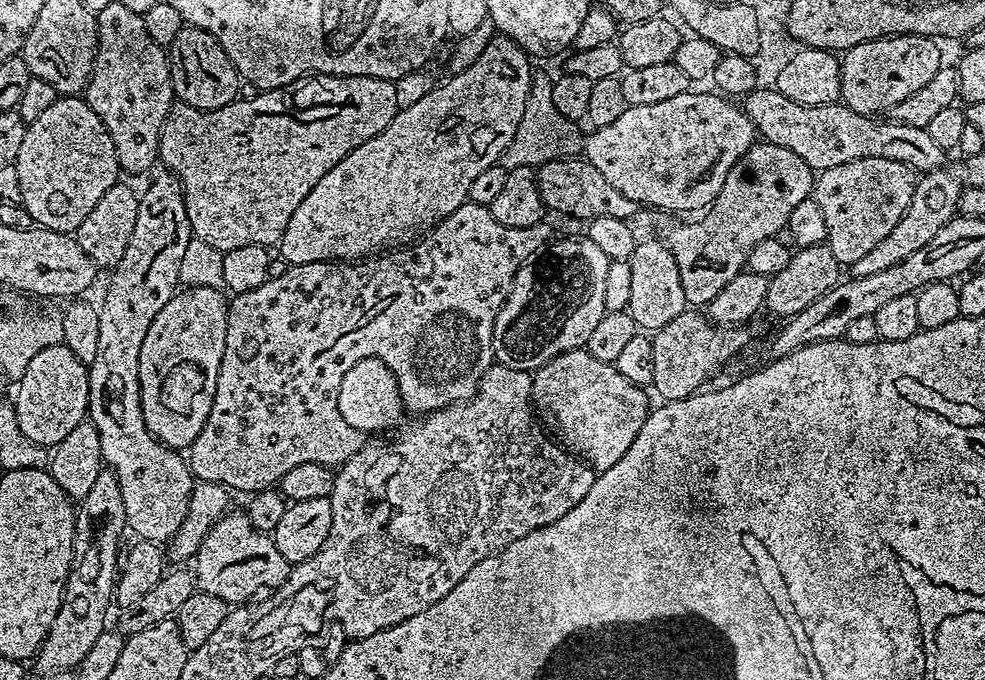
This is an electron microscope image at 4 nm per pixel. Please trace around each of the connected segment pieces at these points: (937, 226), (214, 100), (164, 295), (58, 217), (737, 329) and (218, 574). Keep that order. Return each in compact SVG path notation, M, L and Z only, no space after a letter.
M941 166L932 172L923 173L916 180L910 206L906 206L902 218L898 218L898 226L894 226L894 230L890 230L890 234L886 234L886 238L882 238L882 242L878 242L878 246L870 250L870 254L865 254L863 258L858 258L858 262L850 265L852 276L876 274L878 270L886 270L887 267L902 262L902 258L908 258L910 254L914 254L914 250L926 246L926 242L930 242L930 238L934 238L934 234L938 234L938 230L942 230L942 226L946 226L946 222L950 222L957 215L962 180L957 173L956 177L946 169L947 167Z
M185 26L182 30L178 30L178 38L174 38L174 42L166 51L172 90L179 103L209 112L231 104L241 95L240 73L230 62L226 50L222 50L220 43L206 30Z
M160 170L160 173L145 186L144 192L139 193L140 201L138 202L138 219L134 221L134 231L130 233L130 242L126 242L126 254L122 254L122 258L111 269L108 285L104 288L104 297L98 300L100 313L98 314L98 354L94 354L94 362L88 365L88 381L90 382L90 394L88 395L88 415L87 419L98 430L98 442L102 442L102 454L104 455L104 464L118 478L118 486L122 486L122 506L126 506L126 524L129 529L132 528L135 534L141 540L154 540L157 542L167 542L178 530L178 526L182 526L182 518L186 518L186 510L190 502L190 494L194 477L191 468L188 467L187 459L177 449L168 448L161 440L157 440L156 436L149 430L144 421L142 414L142 402L140 401L140 379L138 378L138 358L142 350L142 342L146 342L146 330L150 330L150 322L154 322L154 318L158 314L158 310L162 310L162 306L166 306L166 302L170 302L170 298L176 295L181 287L178 278L178 269L182 263L182 257L186 250L186 246L193 240L192 227L190 226L190 218L186 214L186 202L184 201L184 191L180 185L177 176L173 176L167 170Z
M76 94L61 95L54 106L48 107L39 118L27 121L15 165L18 186L22 189L20 203L30 214L33 225L69 234L76 233L78 226L82 226L82 221L86 219L86 214L98 206L102 194L106 194L106 190L110 190L110 186L118 183L122 176L110 130L106 130L102 118L90 110L88 101Z
M686 310L674 318L674 322L666 322L657 332L651 333L652 345L654 346L654 378L652 384L661 397L661 401L681 400L692 393L701 391L704 384L739 348L744 348L751 342L752 336L744 326L729 326L727 324L716 324L708 319L707 315L700 310Z
M229 511L220 517L206 536L202 538L200 548L194 557L194 584L199 591L209 592L212 595L220 596L228 606L238 606L249 601L255 592L263 588L275 590L289 579L290 565L282 554L278 554L278 546L272 541L271 535L262 529L256 529L251 520L243 511Z

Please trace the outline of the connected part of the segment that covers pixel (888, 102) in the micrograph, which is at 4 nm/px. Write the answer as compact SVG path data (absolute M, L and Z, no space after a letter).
M882 36L877 40L858 42L853 48L845 48L840 61L840 100L850 110L865 114L880 114L890 110L893 105L902 102L914 94L914 90L922 90L934 74L942 67L940 48L930 36Z

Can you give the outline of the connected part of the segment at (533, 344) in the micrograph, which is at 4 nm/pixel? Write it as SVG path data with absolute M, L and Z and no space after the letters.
M584 234L555 240L520 265L519 270L512 275L507 300L496 310L492 327L492 350L495 359L505 366L535 370L560 351L581 347L587 341L590 330L598 326L598 318L602 318L606 311L604 286L608 256L602 254L601 248L594 246L594 242L590 242Z

